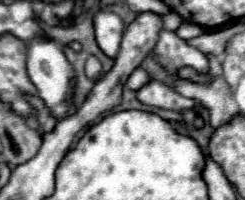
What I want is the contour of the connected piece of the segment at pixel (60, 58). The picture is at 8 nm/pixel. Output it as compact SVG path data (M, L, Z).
M34 39L34 43L28 43L28 77L56 119L68 115L70 103L66 97L72 93L68 83L74 75L72 65L56 41Z

